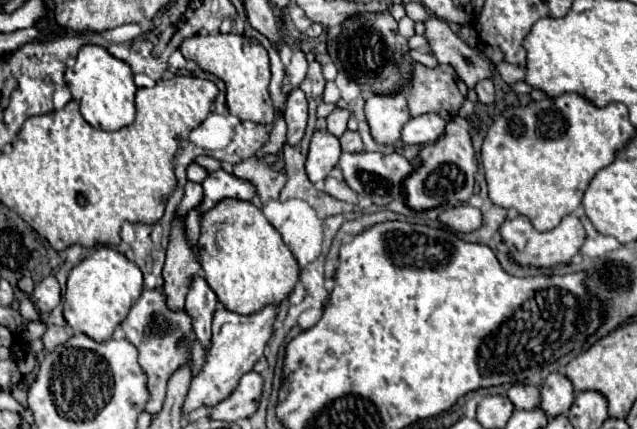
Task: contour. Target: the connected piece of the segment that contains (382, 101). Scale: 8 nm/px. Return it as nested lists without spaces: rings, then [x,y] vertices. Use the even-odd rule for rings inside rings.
[[[404,89],[388,95],[372,95],[370,99],[366,99],[366,119],[372,137],[378,143],[398,143],[402,125],[410,119]]]

